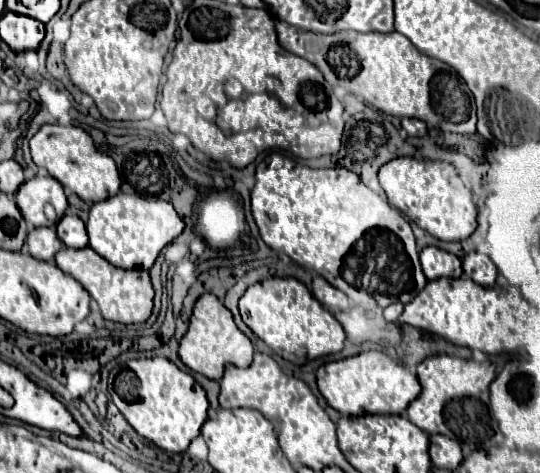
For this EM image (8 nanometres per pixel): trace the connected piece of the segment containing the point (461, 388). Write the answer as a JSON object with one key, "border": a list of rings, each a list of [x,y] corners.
{"border":[[[446,354],[430,356],[420,362],[416,376],[422,384],[422,392],[408,406],[412,424],[428,434],[444,434],[456,440],[462,446],[464,456],[470,456],[474,450],[502,444],[502,432],[490,410],[488,398],[488,386],[496,378],[496,368],[490,360],[474,362]]]}

